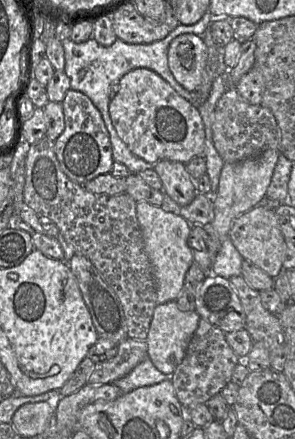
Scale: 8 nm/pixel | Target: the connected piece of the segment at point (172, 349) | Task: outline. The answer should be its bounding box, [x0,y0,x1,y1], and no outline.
[145,301,200,376]

